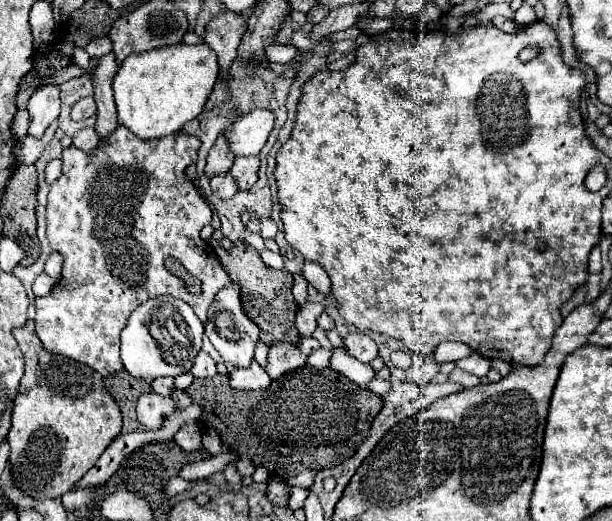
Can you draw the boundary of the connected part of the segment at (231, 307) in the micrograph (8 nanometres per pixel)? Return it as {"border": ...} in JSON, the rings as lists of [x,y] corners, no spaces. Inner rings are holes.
{"border":[[[231,282],[229,286],[225,286],[223,290],[219,290],[215,294],[215,298],[209,306],[205,334],[209,336],[209,340],[217,348],[217,352],[223,356],[225,364],[229,364],[233,368],[245,368],[251,364],[253,350],[259,340],[259,326],[253,320],[249,320],[247,314],[243,312],[241,286],[235,286],[235,282]]]}

